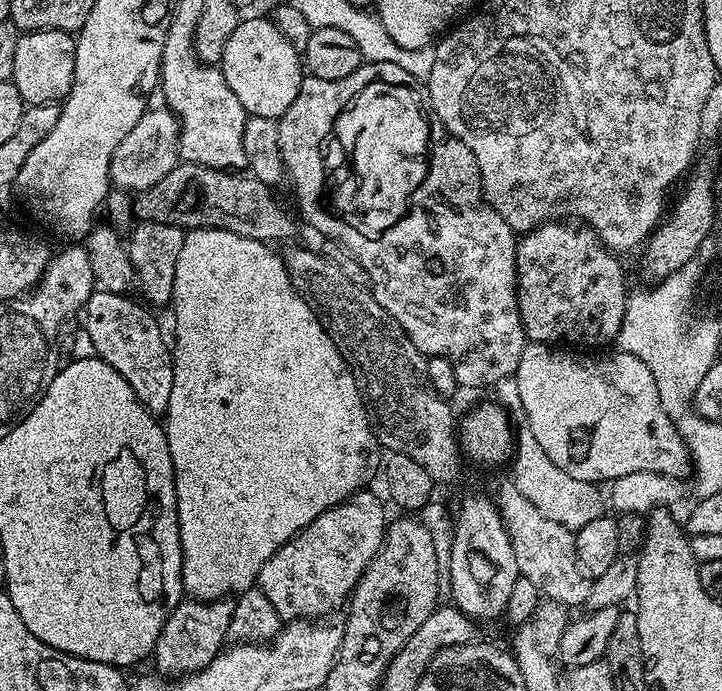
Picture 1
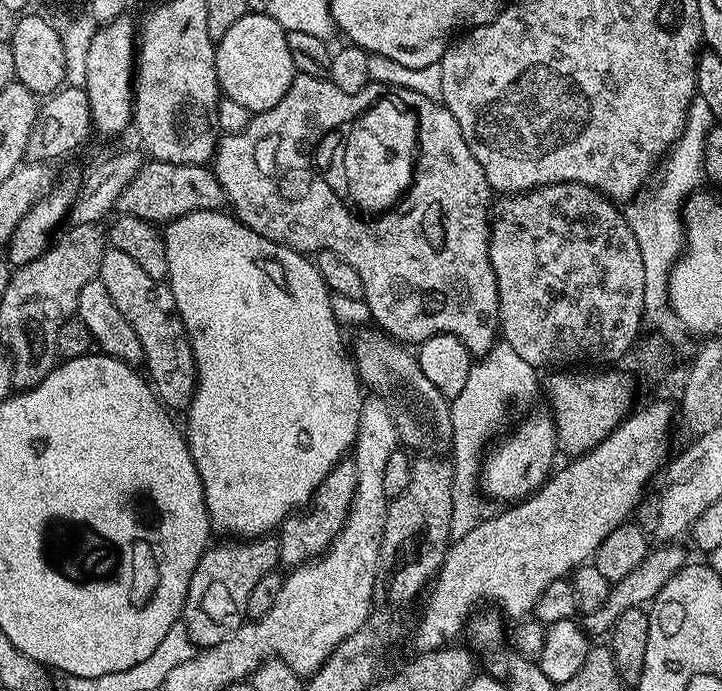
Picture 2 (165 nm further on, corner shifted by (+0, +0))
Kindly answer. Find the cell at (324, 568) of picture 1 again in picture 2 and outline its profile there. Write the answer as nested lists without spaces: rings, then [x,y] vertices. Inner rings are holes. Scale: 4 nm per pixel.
[[[345,458],[330,470],[330,474],[326,474],[326,478],[318,486],[307,507],[286,517],[284,523],[280,525],[278,543],[281,565],[288,564],[289,569],[298,568],[301,564],[316,559],[331,546],[346,522],[356,487],[358,487],[358,466],[355,459]]]

